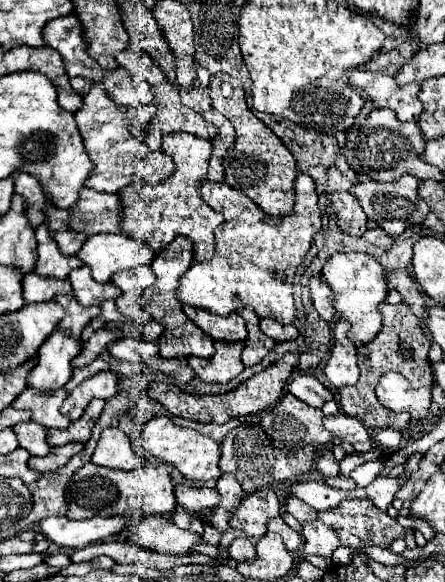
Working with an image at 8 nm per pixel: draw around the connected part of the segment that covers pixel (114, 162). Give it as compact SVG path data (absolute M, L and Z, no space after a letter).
M84 78L82 100L84 100L84 104L78 112L74 112L74 120L80 128L86 150L94 162L94 172L86 180L88 188L114 194L114 192L122 190L126 184L132 184L132 182L158 184L162 180L168 180L174 174L176 164L172 162L172 158L168 154L152 152L146 146L144 138L138 138L136 134L132 134L134 124L144 124L144 128L146 128L150 124L150 120L156 116L154 104L120 106L108 96L104 84L96 84L88 78Z

